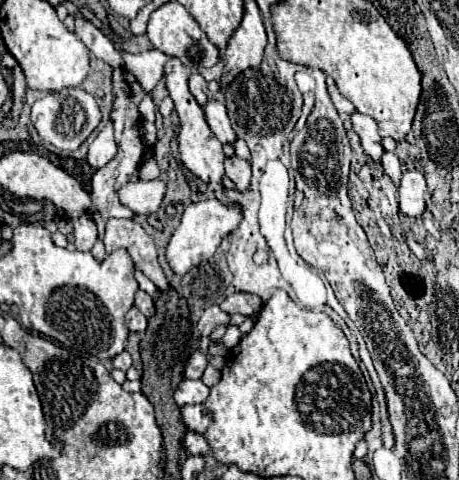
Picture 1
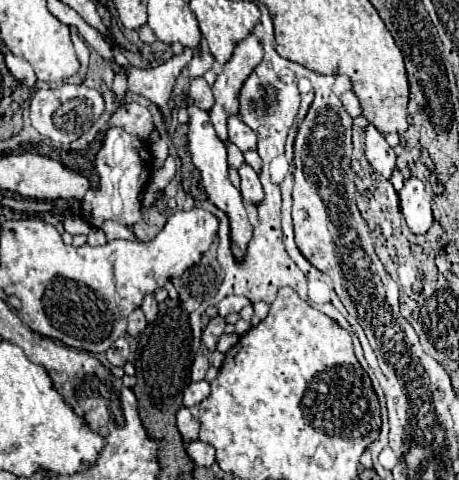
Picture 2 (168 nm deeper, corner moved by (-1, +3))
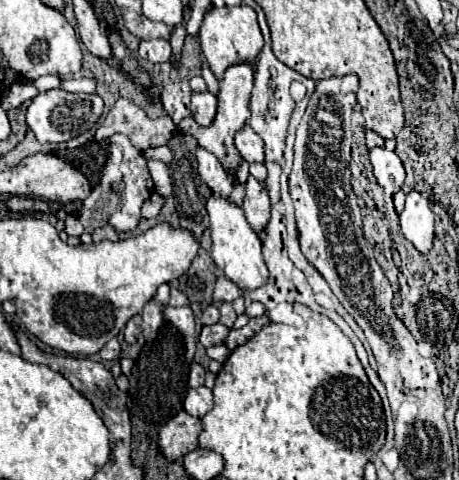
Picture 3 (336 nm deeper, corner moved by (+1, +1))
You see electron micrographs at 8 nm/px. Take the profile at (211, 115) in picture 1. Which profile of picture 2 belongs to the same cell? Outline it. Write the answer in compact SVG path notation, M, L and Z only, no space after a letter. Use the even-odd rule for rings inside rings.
M237 114L229 116L229 120L227 120L227 130L229 130L229 142L235 144L241 152L245 152L245 150L255 150L255 146L257 146L257 136L255 136L255 132L253 132L249 126L243 124L243 120L241 120Z

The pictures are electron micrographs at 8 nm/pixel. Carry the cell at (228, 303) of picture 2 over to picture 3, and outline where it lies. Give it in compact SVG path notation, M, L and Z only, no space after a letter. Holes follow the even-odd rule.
M223 302L223 304L219 306L219 312L221 312L219 322L221 322L221 324L225 324L227 328L233 328L233 322L237 320L237 314L235 314L233 306L231 306L229 302Z

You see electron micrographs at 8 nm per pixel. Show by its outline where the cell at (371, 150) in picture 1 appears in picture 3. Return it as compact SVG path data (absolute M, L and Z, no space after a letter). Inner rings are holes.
M373 148L369 156L373 164L373 174L379 186L385 190L385 194L393 196L397 190L401 190L405 182L405 168L399 156L385 148Z

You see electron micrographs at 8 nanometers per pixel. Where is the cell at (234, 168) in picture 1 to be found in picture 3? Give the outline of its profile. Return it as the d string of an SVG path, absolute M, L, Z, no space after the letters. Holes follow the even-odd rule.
M249 176L245 184L245 202L243 202L243 212L251 228L261 234L269 222L269 194L263 184L259 184L253 176Z

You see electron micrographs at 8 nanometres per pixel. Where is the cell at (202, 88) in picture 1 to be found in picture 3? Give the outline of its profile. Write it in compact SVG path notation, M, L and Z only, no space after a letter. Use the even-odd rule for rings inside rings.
M199 92L191 98L191 114L199 126L209 126L215 118L215 96L211 92Z

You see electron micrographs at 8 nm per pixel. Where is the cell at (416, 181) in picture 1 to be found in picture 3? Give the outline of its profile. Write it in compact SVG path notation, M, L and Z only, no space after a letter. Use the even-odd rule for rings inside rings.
M415 190L407 194L405 210L399 214L403 236L421 252L427 254L433 246L433 210L429 202Z

